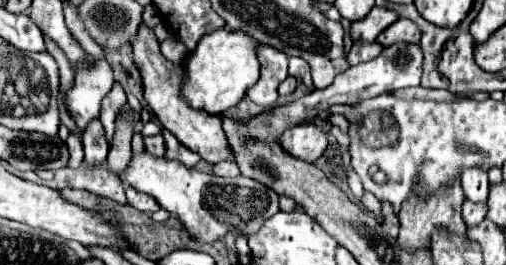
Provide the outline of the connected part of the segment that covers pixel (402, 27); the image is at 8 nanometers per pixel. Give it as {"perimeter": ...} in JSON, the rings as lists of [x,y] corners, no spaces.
{"perimeter":[[[400,18],[396,20],[392,26],[388,26],[384,32],[380,32],[380,36],[376,38],[376,42],[380,42],[382,46],[390,46],[396,42],[420,42],[420,28],[416,22]]]}

